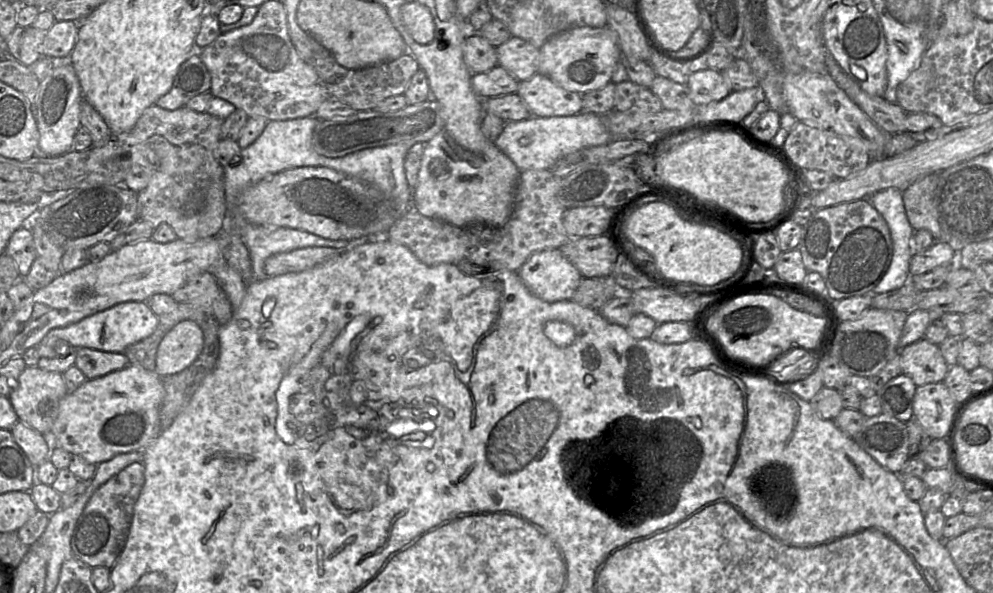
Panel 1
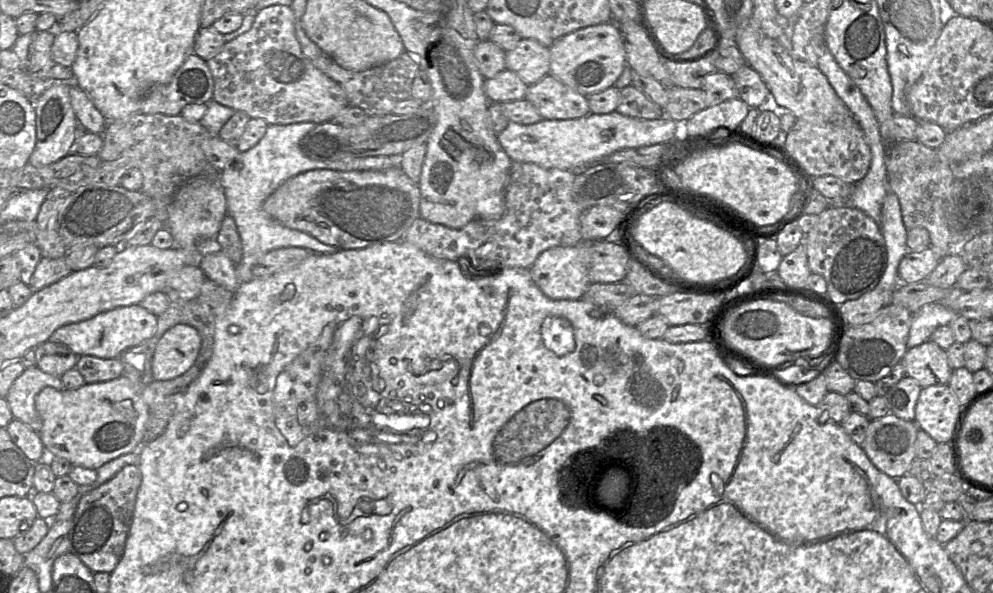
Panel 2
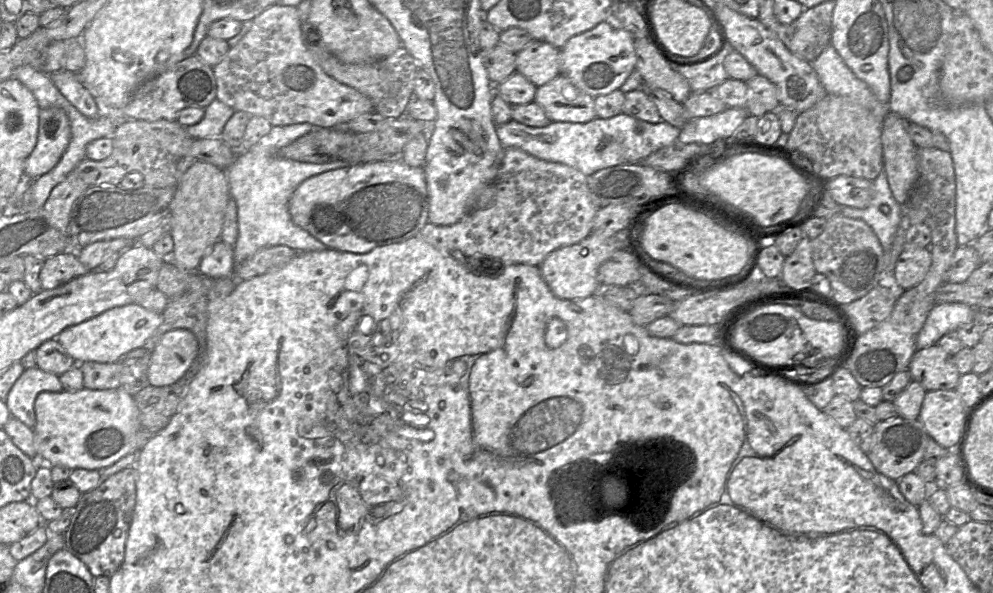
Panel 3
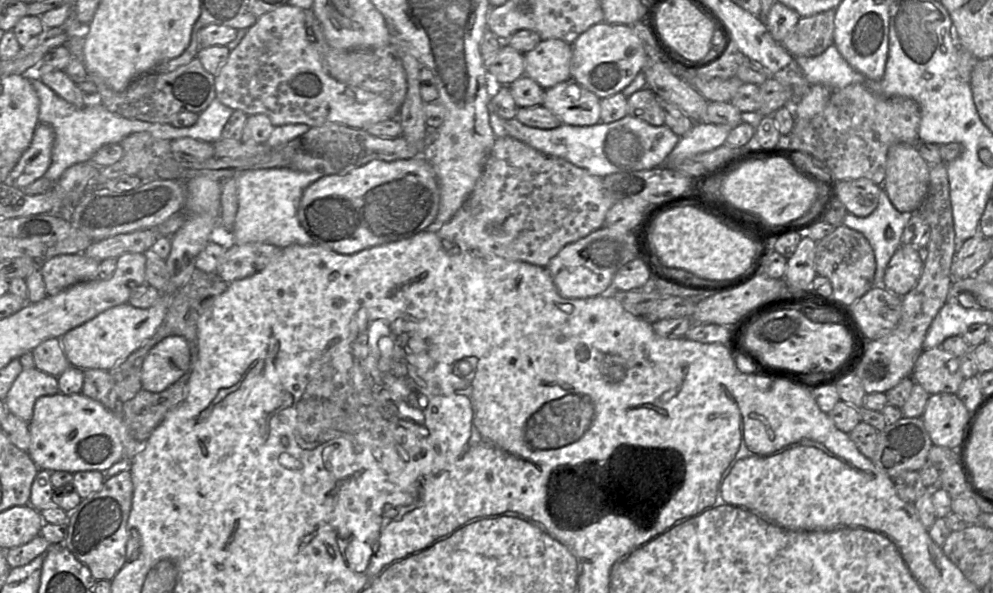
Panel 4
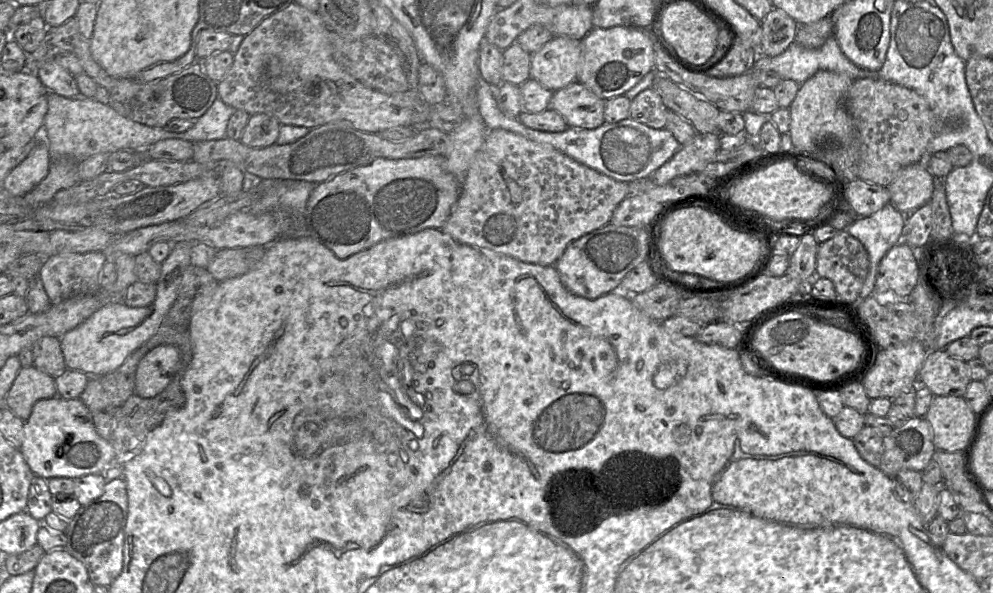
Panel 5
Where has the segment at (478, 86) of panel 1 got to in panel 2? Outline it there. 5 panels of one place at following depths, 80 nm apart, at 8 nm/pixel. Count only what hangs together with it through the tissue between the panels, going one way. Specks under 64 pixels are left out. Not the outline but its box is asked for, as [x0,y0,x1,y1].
[484,69,528,102]

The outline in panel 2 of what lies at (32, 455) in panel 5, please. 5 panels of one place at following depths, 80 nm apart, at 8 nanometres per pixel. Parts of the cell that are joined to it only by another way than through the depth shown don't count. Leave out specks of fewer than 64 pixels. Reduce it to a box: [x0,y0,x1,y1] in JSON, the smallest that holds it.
[35,376,149,469]

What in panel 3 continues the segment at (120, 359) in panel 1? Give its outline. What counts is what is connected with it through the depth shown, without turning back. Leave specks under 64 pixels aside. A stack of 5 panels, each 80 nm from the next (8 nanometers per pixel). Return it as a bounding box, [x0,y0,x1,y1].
[76,361,120,390]

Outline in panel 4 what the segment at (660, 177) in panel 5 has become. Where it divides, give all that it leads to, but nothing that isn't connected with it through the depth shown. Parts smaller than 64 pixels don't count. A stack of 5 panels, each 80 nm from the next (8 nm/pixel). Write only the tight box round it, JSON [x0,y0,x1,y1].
[667,122,731,160]

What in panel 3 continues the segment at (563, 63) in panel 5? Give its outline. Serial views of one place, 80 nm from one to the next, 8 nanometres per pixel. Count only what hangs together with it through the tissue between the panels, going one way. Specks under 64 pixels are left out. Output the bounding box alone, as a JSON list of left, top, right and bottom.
[516,40,561,87]

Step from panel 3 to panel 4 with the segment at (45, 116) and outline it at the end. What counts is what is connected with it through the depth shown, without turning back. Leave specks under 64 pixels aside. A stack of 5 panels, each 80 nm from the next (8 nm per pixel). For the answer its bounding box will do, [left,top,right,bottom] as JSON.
[5,122,54,190]

